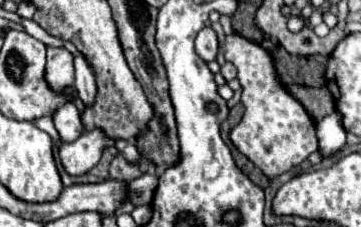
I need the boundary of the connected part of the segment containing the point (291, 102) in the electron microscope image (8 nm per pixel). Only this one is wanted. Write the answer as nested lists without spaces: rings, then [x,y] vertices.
[[[233,32],[225,38],[223,52],[227,62],[235,64],[237,68],[237,78],[243,88],[241,104],[245,108],[241,122],[231,130],[231,140],[241,150],[241,154],[245,154],[257,168],[261,168],[269,180],[273,180],[279,174],[299,166],[319,148],[315,122],[301,106],[301,102],[297,102],[281,84],[275,62],[261,44],[255,44]]]

